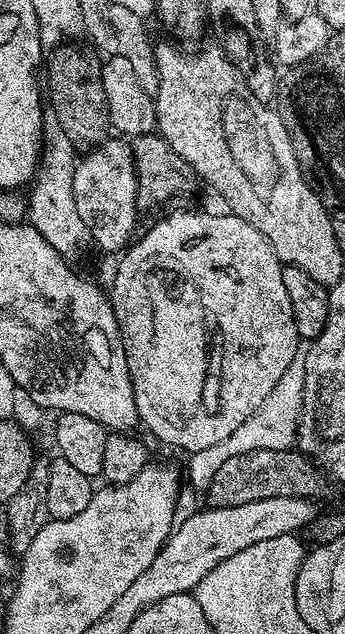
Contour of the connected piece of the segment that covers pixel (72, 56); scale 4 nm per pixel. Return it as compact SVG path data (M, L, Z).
M67 41L54 48L49 55L49 75L45 77L45 87L51 90L49 111L57 117L65 137L74 143L76 148L90 149L99 146L112 134L109 117L109 101L105 101L105 85L101 85L103 64L94 50L86 51L75 41Z

